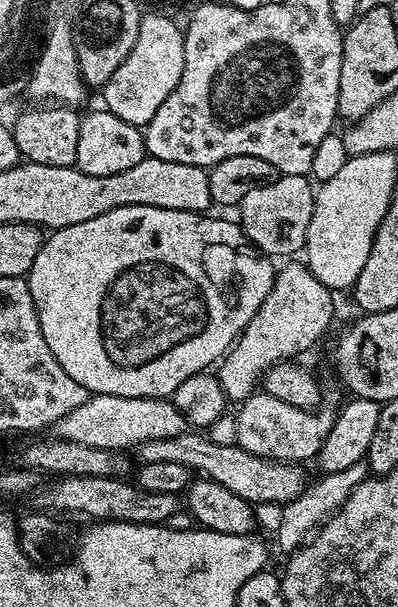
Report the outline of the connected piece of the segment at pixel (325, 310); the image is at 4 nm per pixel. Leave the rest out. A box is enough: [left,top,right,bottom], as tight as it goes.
[218,263,334,403]

